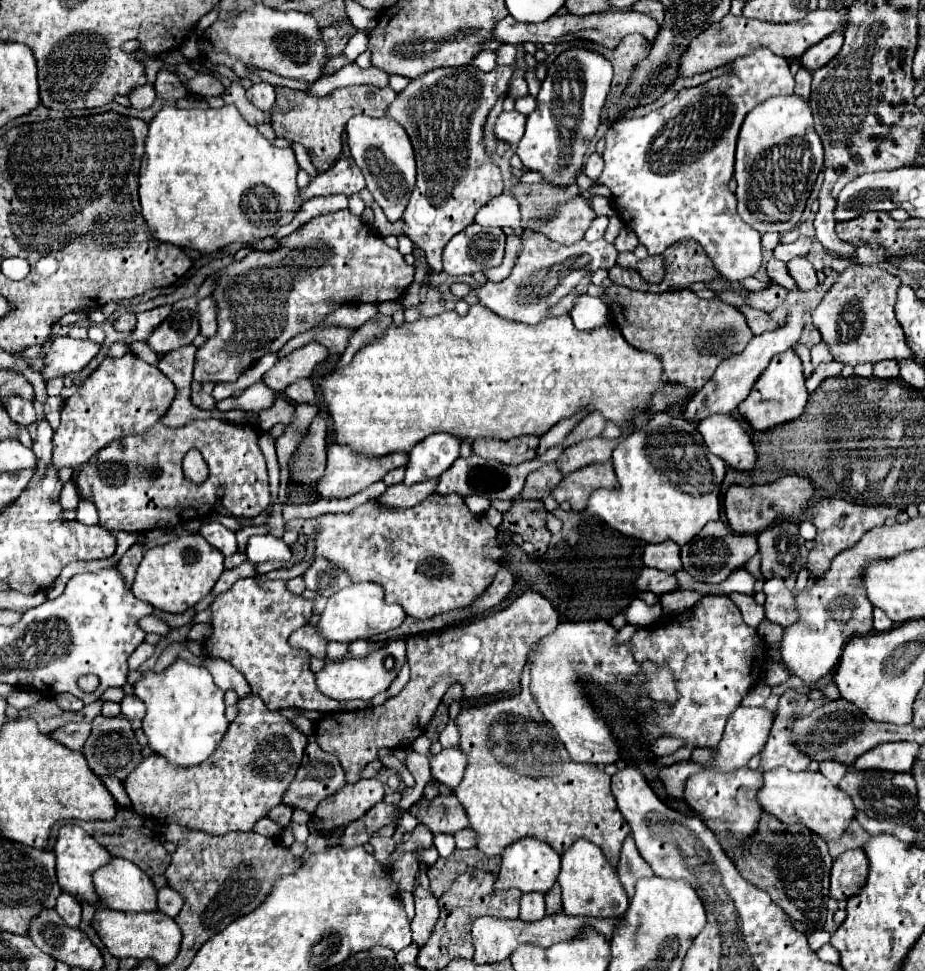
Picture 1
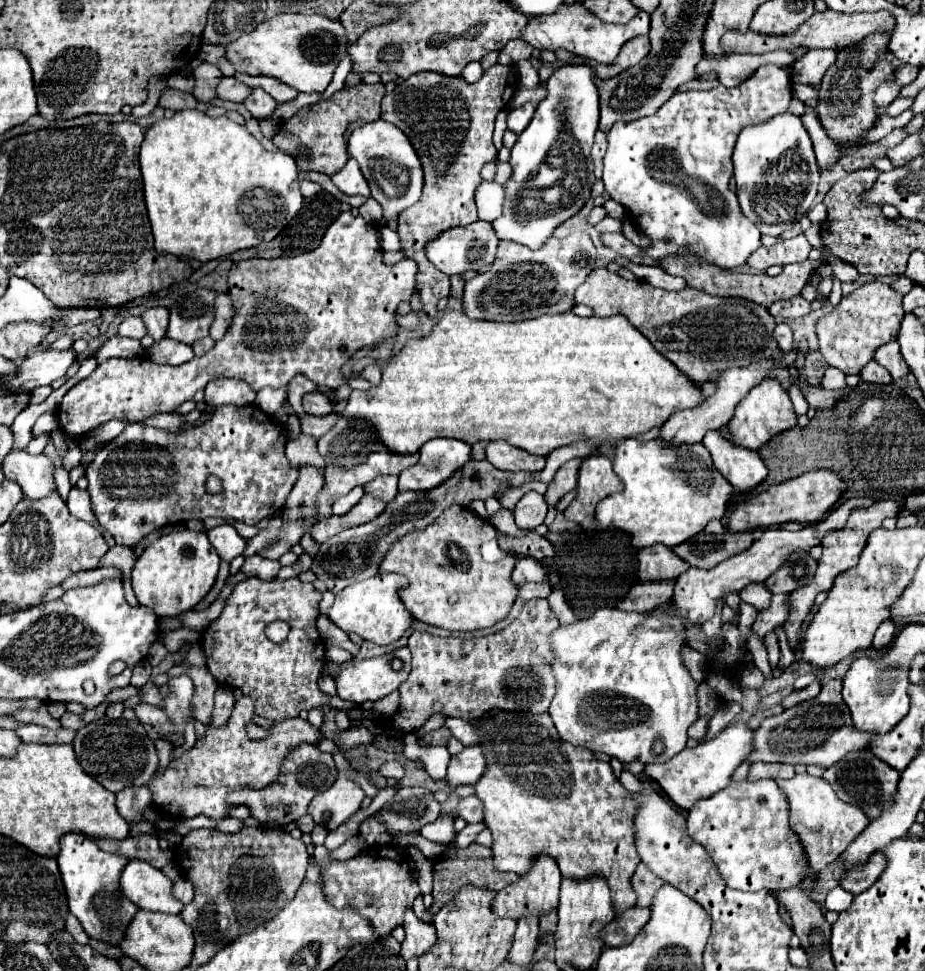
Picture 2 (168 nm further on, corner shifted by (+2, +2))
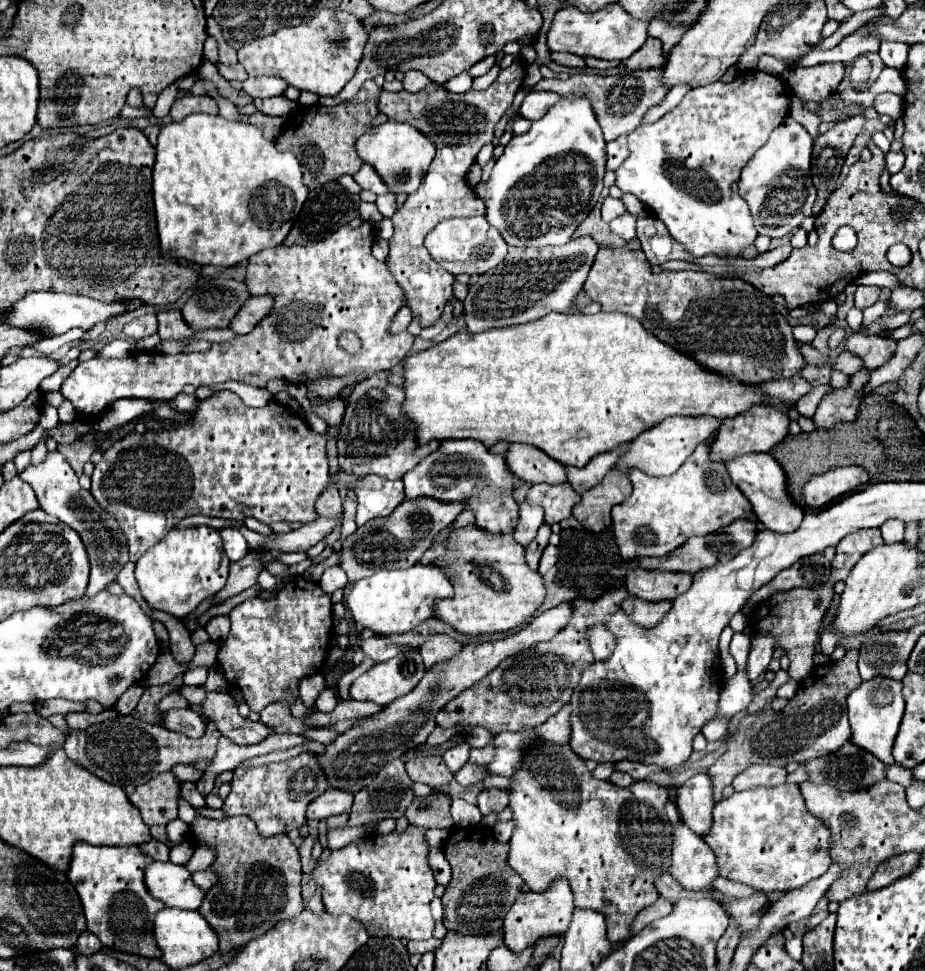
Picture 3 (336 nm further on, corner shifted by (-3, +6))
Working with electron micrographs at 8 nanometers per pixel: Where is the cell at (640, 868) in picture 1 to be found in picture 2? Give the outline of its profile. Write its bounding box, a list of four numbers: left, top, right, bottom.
[631,863,665,907]

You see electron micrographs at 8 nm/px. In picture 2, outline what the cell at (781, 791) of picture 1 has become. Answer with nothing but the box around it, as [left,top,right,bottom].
[777,773,869,873]

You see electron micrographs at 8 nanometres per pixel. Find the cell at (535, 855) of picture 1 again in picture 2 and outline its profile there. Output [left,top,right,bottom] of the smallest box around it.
[493,857,561,919]

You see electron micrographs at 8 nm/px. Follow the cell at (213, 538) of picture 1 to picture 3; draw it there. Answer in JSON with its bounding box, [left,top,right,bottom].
[220,527,248,561]

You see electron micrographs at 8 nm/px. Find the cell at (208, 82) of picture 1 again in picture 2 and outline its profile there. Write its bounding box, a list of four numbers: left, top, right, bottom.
[217,77,251,103]

